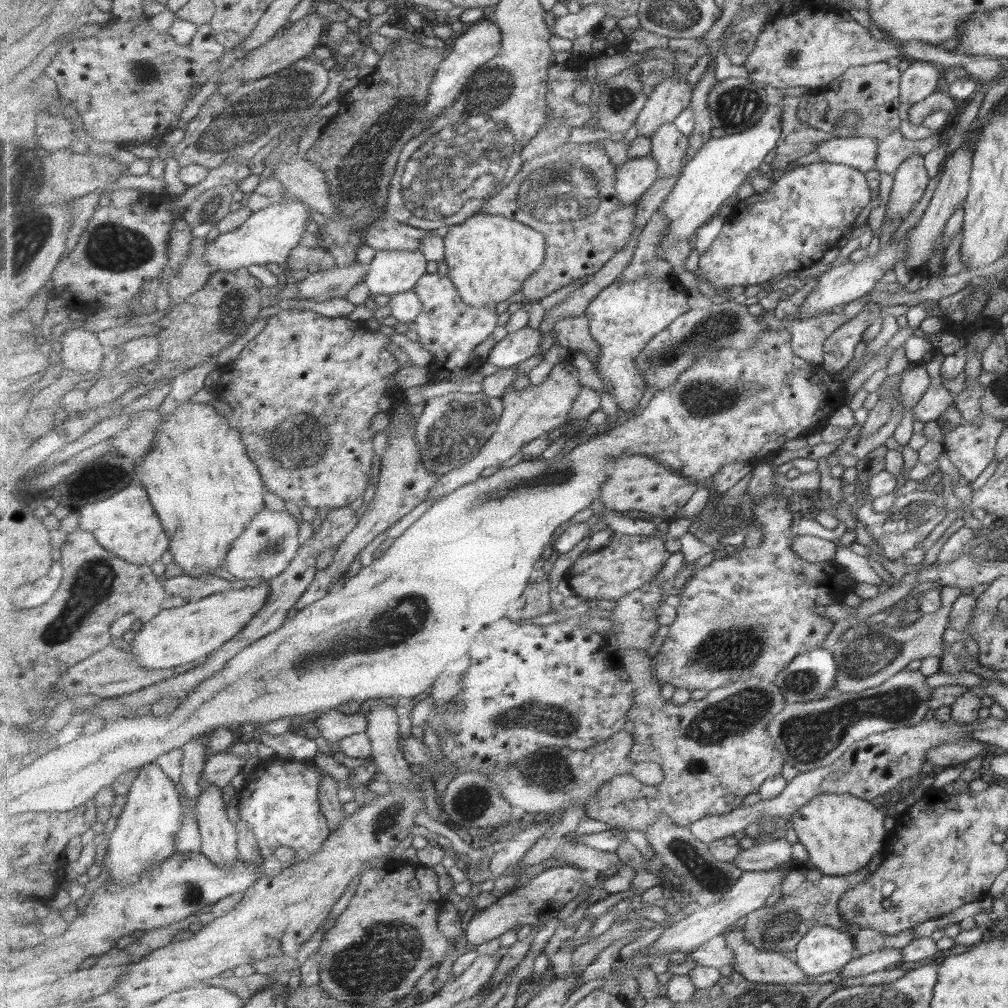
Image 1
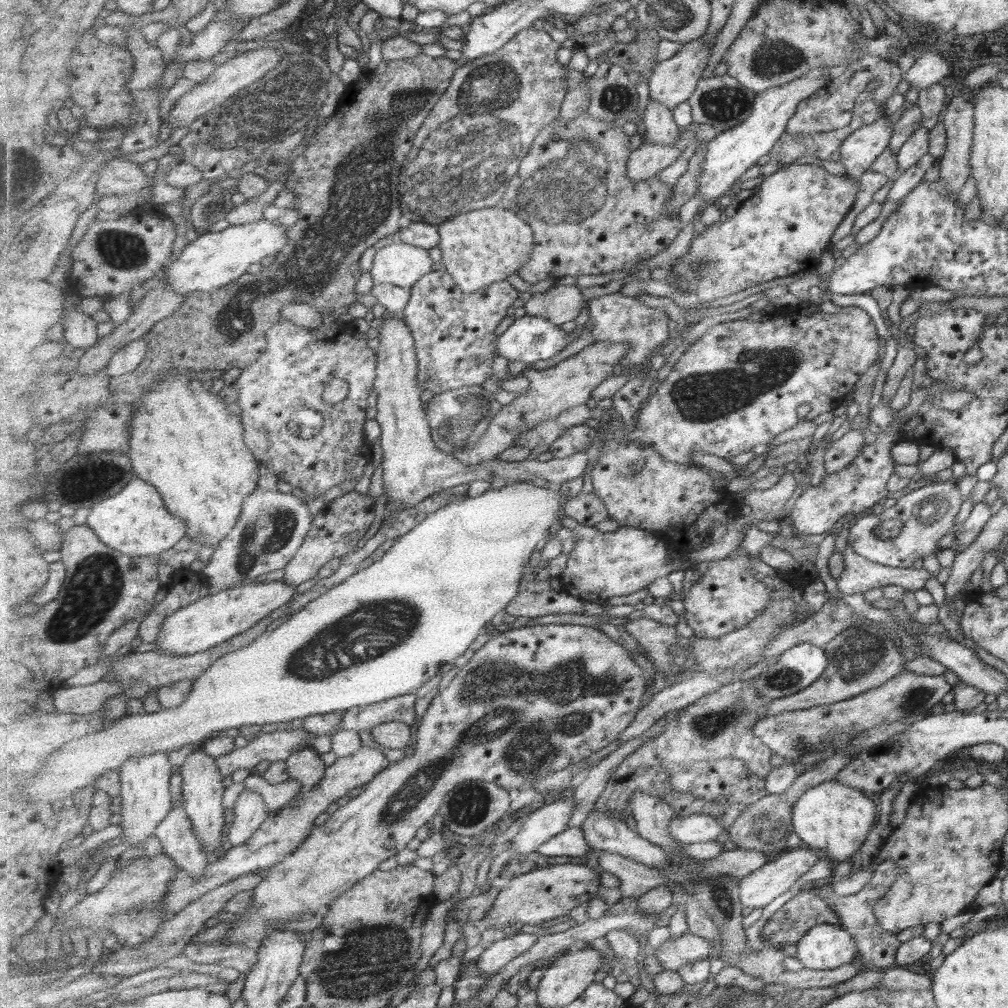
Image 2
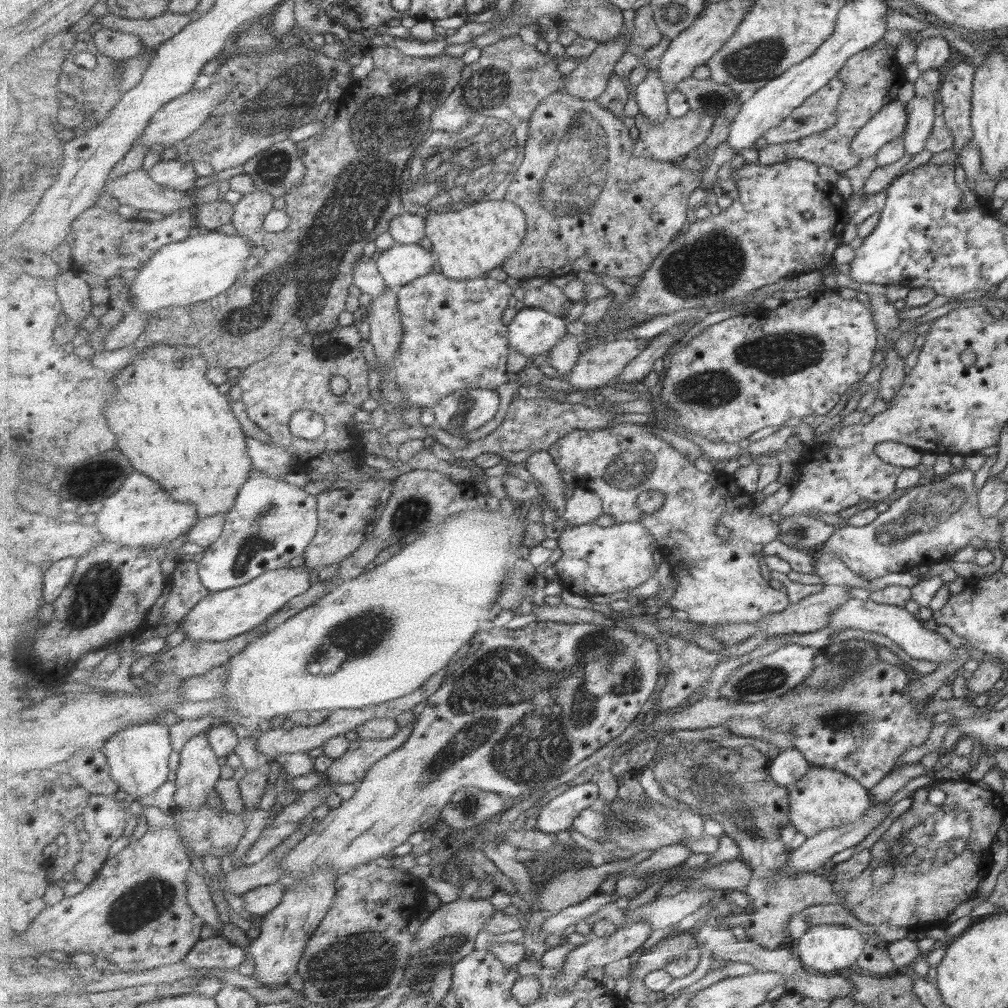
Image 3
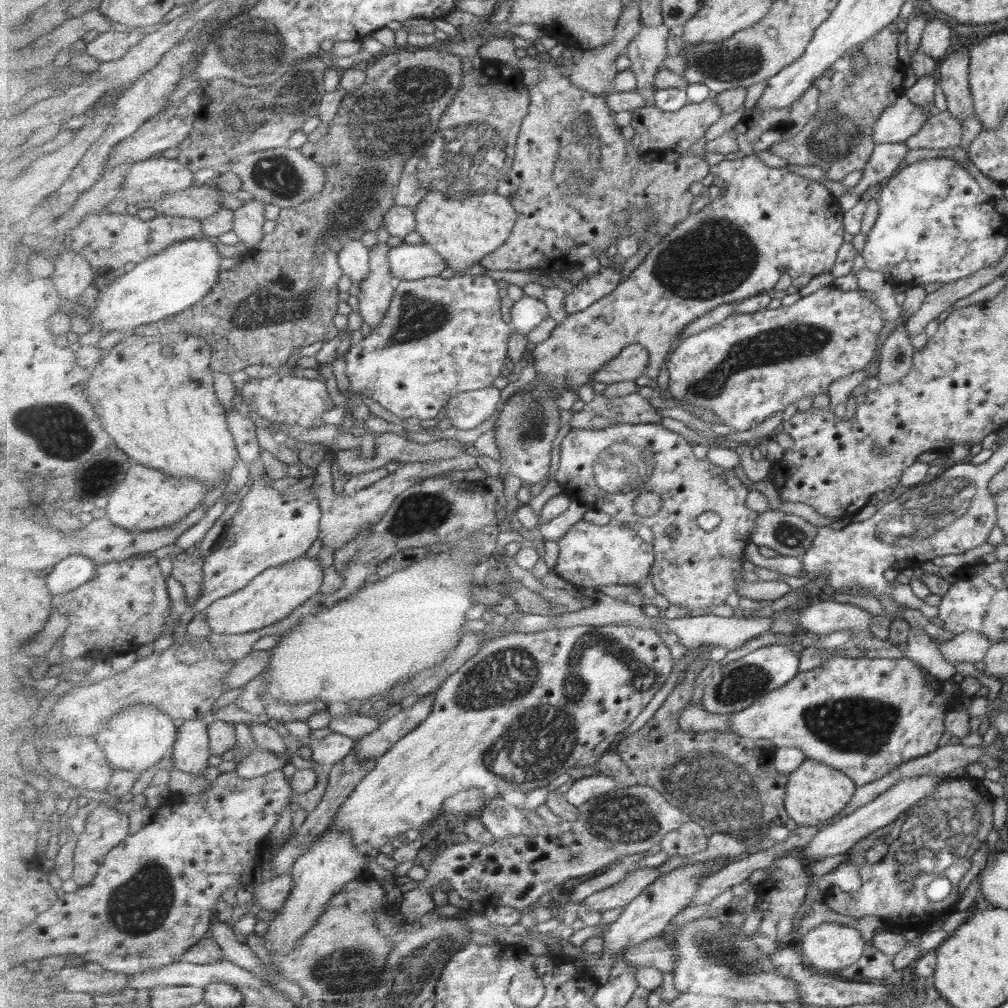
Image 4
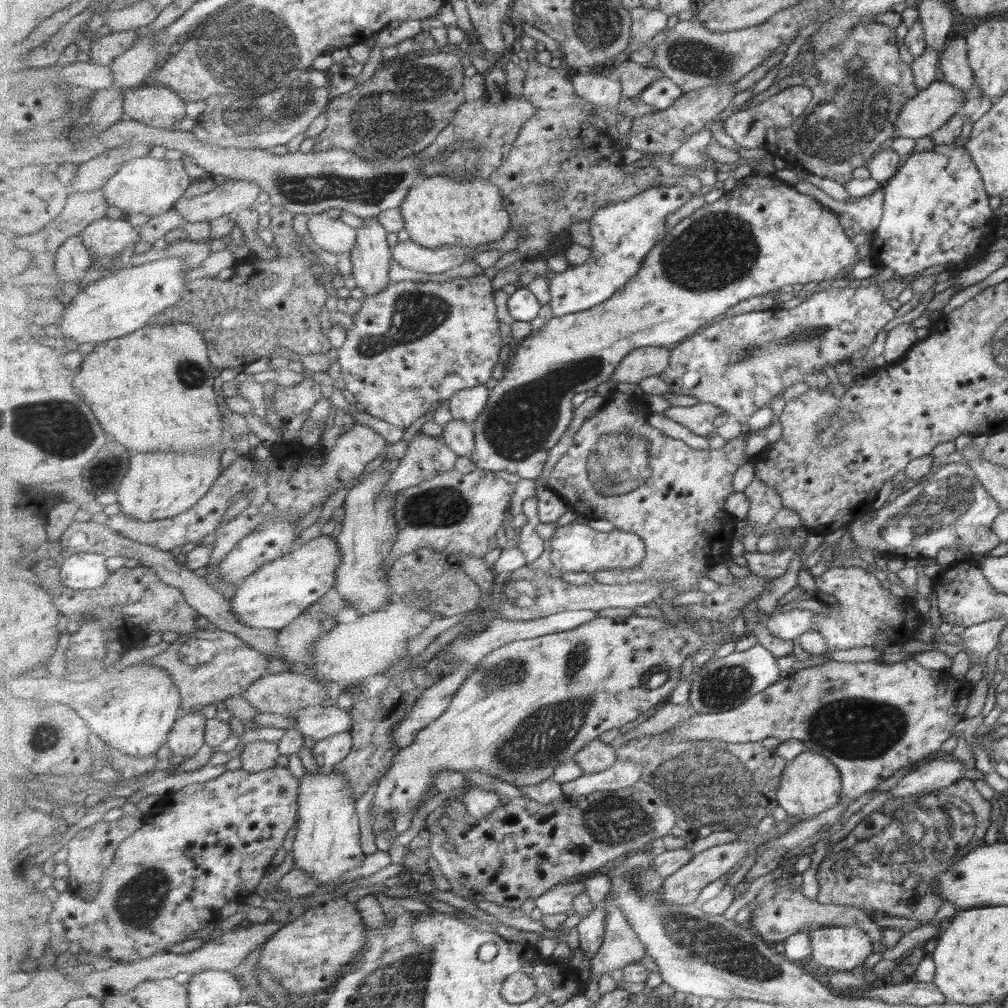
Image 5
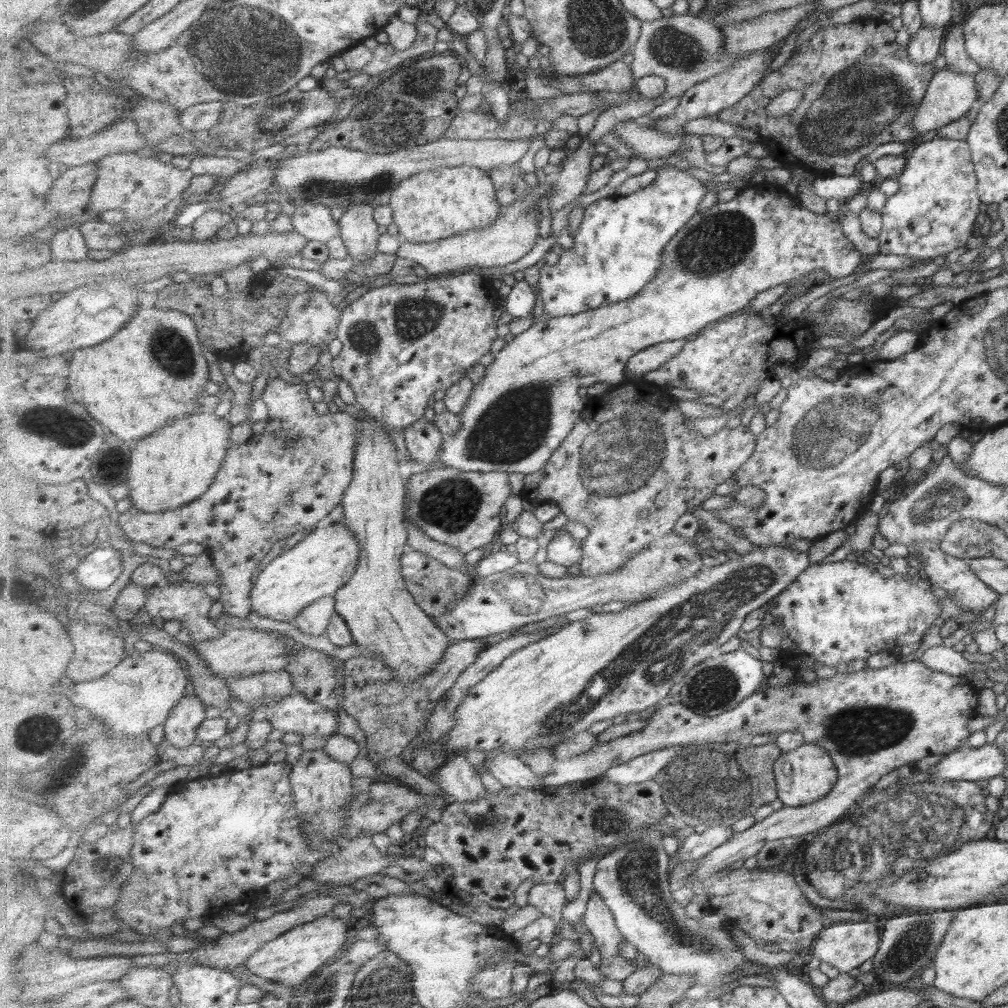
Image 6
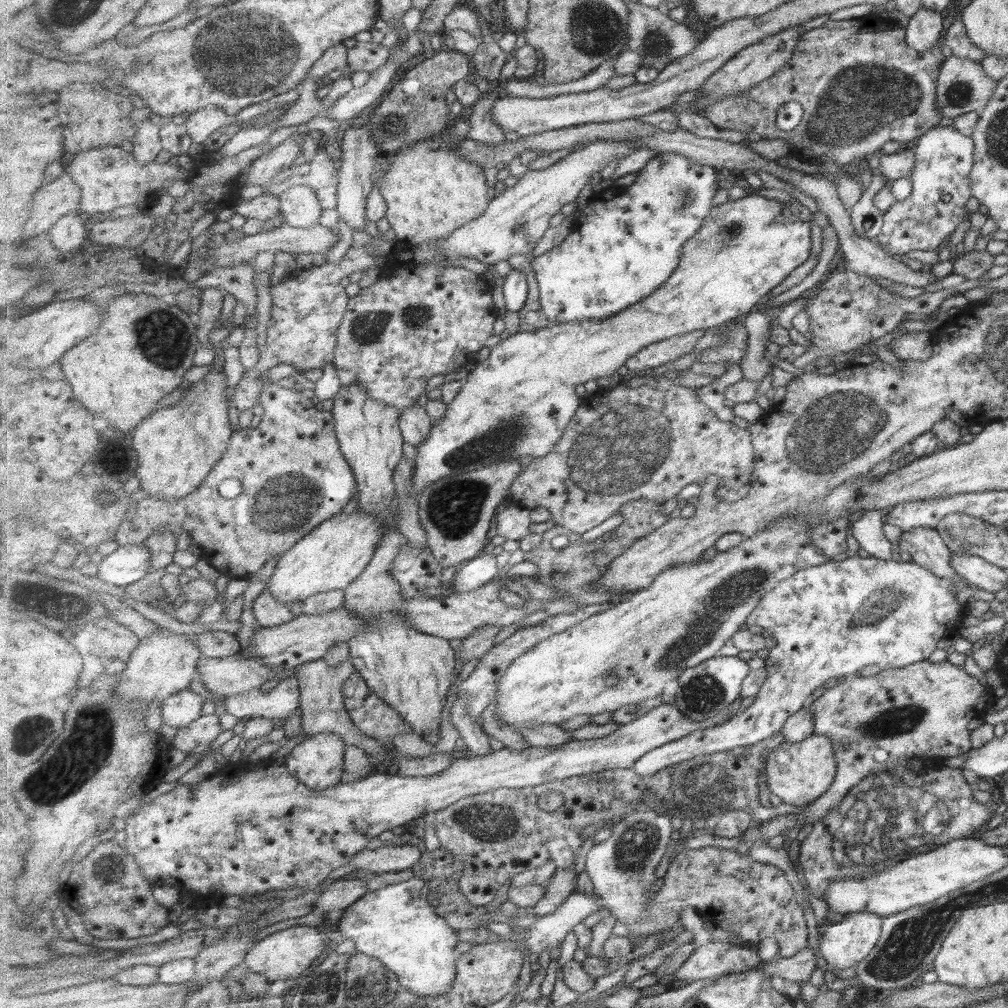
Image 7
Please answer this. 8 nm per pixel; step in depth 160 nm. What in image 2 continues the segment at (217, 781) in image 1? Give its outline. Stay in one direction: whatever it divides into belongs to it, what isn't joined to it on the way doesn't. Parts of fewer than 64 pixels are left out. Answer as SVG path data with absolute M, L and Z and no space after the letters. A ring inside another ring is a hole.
M287 730L274 731L269 734L261 733L244 748L239 748L227 755L222 755L216 759L217 768L221 776L227 777L239 769L253 769L263 760L286 762L294 753L299 744L314 741L316 735L308 730Z

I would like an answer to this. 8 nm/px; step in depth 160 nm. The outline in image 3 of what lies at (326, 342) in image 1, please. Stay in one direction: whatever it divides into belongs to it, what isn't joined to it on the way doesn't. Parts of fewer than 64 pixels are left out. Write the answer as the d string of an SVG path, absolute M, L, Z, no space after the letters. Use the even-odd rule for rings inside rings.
M288 336L282 340L276 351L251 366L241 369L237 385L242 390L240 400L246 407L248 418L269 434L271 443L294 452L296 469L306 474L323 474L329 482L339 472L347 472L363 463L365 444L357 431L353 414L369 399L369 367L363 356L362 345L354 349L343 349L328 344L315 350L305 348L301 337ZM343 376L350 383L346 396L335 396L330 390L331 378ZM300 410L314 410L325 421L325 432L317 440L296 437L290 429L293 415ZM360 436L360 442L357 438Z

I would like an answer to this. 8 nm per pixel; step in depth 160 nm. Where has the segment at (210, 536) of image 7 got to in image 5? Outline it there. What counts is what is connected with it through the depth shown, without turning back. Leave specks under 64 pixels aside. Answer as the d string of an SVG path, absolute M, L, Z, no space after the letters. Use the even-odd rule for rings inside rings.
M354 424L354 427L340 434L335 441L332 450L324 454L323 449L317 447L307 448L300 446L298 439L291 443L275 445L273 451L273 462L269 469L259 473L260 461L255 457L238 455L231 464L221 474L220 478L210 488L199 503L195 504L187 512L172 516L170 519L140 521L132 516L119 512L111 515L105 521L111 530L118 532L124 538L139 542L141 544L153 546L164 551L173 548L183 547L185 544L199 542L204 536L216 534L217 541L207 564L207 582L220 592L228 601L236 595L233 585L228 585L218 571L218 564L228 558L230 552L249 533L253 533L261 522L259 506L261 502L273 503L274 514L284 516L286 512L292 512L297 516L309 514L315 506L327 502L327 498L337 492L341 486L347 482L353 482L355 478L360 478L361 472L369 462L373 462L379 454L385 454L387 460L403 458L407 454L409 442L397 441L389 445L389 442L375 432L369 426ZM237 492L250 500L250 505L233 520L225 522L225 514L229 506L233 503L233 498Z

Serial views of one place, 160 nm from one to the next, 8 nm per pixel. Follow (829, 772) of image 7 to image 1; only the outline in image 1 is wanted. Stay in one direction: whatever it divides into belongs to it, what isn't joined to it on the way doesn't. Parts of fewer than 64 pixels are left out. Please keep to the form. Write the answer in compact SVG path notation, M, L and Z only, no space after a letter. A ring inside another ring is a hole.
M821 794L813 796L813 799L795 812L791 821L797 840L804 846L808 860L815 869L825 876L849 876L865 868L876 852L882 853L889 833L883 829L884 817L884 811L851 794Z

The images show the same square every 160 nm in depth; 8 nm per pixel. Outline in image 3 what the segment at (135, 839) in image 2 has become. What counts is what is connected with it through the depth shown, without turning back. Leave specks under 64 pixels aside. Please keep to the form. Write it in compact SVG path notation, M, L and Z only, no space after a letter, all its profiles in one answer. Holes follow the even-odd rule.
M143 723L121 730L109 738L102 752L108 759L113 778L129 794L135 806L142 796L155 794L169 780L169 756L173 748L169 726L165 724Z

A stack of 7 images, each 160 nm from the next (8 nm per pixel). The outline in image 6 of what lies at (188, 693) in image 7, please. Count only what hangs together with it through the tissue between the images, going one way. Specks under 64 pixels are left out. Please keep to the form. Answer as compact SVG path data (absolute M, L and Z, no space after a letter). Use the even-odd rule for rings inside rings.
M184 696L179 703L173 707L173 710L169 713L169 720L164 724L165 738L169 740L173 746L177 748L189 748L193 744L199 743L199 737L197 737L197 730L201 727L201 724L207 720L207 714L205 714L206 704L200 699L199 696Z

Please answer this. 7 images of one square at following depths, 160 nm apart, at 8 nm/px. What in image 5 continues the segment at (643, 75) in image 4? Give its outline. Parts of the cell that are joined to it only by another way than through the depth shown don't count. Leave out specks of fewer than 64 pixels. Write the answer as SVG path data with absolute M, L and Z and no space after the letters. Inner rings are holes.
M644 4L630 10L632 15L632 40L627 52L631 60L645 46L652 47L651 41L659 32L665 32L669 15L661 9L650 9Z

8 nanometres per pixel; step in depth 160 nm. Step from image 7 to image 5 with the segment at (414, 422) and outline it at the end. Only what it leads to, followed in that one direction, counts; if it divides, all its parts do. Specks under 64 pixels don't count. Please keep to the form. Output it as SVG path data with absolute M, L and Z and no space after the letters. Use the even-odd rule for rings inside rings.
M421 432L413 436L413 440L408 444L407 454L399 459L399 466L393 471L392 479L388 481L388 486L384 490L387 494L399 494L403 489L408 489L426 480L431 480L444 472L453 470L455 462L459 460L459 455L453 452L442 439L435 439L434 436L425 435Z

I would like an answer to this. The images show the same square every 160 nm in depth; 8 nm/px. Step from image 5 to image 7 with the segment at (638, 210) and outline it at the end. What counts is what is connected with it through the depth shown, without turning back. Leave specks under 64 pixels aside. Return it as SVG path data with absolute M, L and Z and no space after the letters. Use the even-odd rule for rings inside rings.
M668 152L649 159L632 185L609 186L593 193L564 241L542 256L531 258L547 319L552 325L609 319L661 289L679 267L683 246L711 214L718 184L721 183L717 182L715 167L699 164L681 153Z

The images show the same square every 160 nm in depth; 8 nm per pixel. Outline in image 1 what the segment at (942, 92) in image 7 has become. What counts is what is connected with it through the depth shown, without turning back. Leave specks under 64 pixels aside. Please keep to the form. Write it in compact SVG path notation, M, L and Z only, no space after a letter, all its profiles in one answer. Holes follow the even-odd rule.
M832 137L814 152L825 162L849 165L864 173L874 168L877 141L873 137Z

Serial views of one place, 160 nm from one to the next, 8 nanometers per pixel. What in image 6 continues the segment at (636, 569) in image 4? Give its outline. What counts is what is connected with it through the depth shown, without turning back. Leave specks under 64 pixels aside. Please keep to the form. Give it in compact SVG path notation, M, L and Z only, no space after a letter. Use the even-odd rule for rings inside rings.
M559 530L547 545L547 560L565 567L581 562L583 558L583 540L576 540L567 532Z

